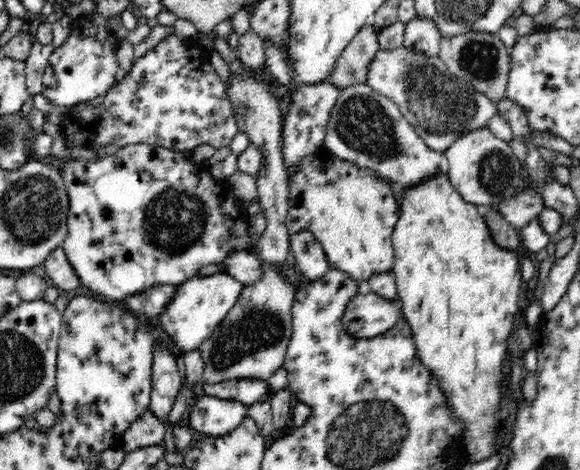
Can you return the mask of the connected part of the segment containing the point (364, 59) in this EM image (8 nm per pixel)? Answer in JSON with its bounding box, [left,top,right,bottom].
[320,22,379,90]

